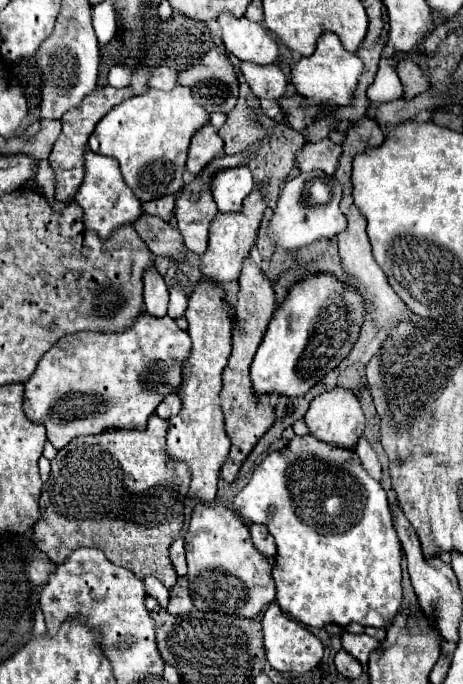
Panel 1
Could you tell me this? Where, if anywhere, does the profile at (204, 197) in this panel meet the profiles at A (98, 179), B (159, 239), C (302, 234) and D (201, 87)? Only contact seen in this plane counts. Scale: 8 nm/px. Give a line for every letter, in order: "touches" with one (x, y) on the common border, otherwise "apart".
A: apart
B: touches (181, 237)
C: apart
D: apart

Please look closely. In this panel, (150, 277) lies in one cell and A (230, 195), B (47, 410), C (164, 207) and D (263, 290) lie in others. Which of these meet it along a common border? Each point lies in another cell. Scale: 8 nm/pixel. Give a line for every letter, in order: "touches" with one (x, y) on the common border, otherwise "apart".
A: apart
B: touches (153, 315)
C: apart
D: apart

